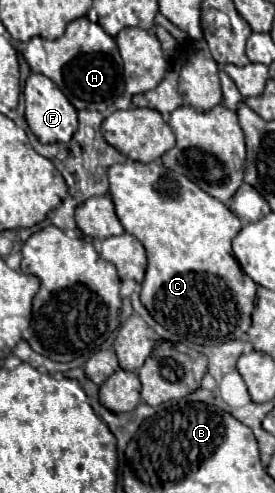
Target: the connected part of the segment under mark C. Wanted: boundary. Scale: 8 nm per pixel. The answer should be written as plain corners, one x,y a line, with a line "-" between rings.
126,159
108,167
110,197
116,207
116,215
126,233
134,235
146,249
148,267
142,283
140,301
148,313
166,327
170,333
184,337
196,345
220,345
232,339
240,339
250,327
250,315
256,299
256,283
246,277
238,261
232,255
230,241
242,229
240,219
218,199
212,199
206,191
196,187
188,177
166,169
162,161
140,163

